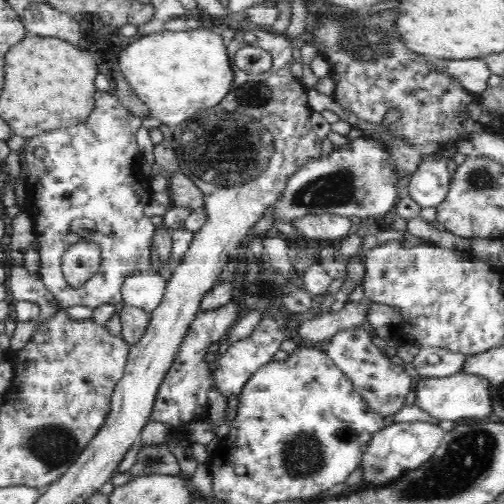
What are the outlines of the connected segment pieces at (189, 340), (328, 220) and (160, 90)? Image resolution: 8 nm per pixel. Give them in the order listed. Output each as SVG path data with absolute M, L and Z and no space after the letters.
M234 300L214 312L201 312L200 310L199 314L191 322L190 330L170 366L170 370L168 370L162 384L159 386L156 402L154 402L152 408L152 420L164 422L164 424L172 426L172 430L178 430L182 434L184 426L194 420L192 414L188 416L188 404L198 404L198 400L206 398L208 390L215 384L212 373L210 374L208 371L208 364L204 362L206 352L208 352L211 344L219 342L226 337L232 326L240 318L240 311L237 310L236 301Z
M309 214L302 218L294 218L292 224L299 234L310 239L320 239L335 243L348 237L355 231L348 217L336 214Z
M210 27L147 34L119 51L117 65L133 92L148 106L151 116L171 128L224 100L231 91L234 80L234 66L224 40L221 35L212 32Z

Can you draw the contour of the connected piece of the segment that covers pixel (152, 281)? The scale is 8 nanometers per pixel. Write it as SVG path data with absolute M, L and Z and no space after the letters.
M154 270L126 278L121 288L125 306L153 311L164 298L167 281Z

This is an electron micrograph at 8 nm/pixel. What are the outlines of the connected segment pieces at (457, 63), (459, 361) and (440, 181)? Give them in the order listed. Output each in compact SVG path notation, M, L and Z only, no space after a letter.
M430 58L432 69L442 69L450 73L468 92L481 95L486 90L488 78L492 71L488 68L485 59L469 58L464 60L434 60Z
M422 347L412 360L412 366L419 378L442 378L461 372L467 357L465 354L450 352L445 348Z
M423 156L421 159L408 184L408 194L422 209L436 207L444 202L450 188L448 158Z

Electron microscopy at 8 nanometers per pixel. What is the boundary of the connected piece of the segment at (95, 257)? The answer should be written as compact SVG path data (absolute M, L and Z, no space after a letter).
M82 239L68 246L62 256L63 277L72 287L79 287L92 279L101 266L101 250L98 244Z

